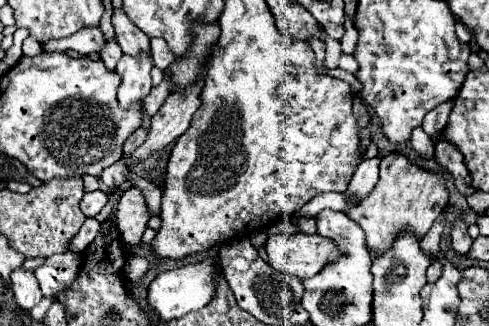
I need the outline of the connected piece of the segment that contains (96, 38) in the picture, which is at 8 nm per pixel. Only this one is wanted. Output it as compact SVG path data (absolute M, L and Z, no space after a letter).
M83 28L81 32L71 34L71 38L63 38L63 40L53 40L47 42L43 46L43 50L75 50L79 54L91 54L91 52L99 52L99 48L103 48L105 44L105 36L99 28Z

